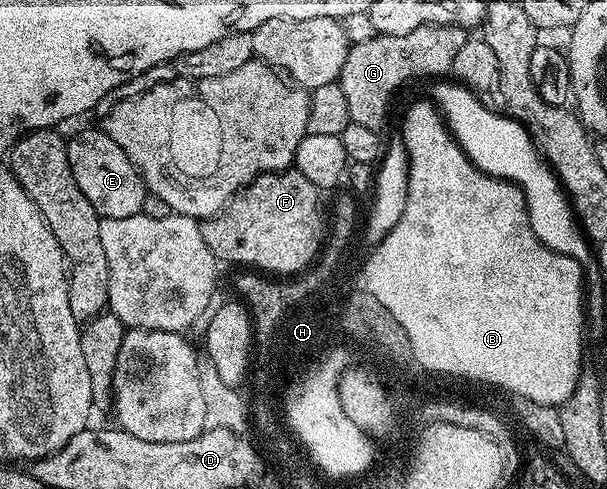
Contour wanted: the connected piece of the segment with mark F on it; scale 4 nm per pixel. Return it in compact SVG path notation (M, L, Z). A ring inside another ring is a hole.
M296 170L265 172L242 189L217 216L201 221L204 242L208 242L208 250L212 250L214 259L223 265L243 264L240 265L243 269L257 270L262 274L273 269L286 272L301 267L318 245L319 218L315 211L315 197L319 193L320 189L312 186L312 182Z

